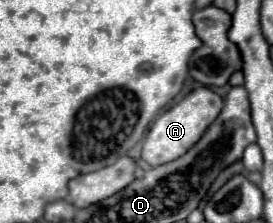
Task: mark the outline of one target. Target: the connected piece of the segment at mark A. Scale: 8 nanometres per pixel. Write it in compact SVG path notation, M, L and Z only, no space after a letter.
M208 87L194 89L180 103L176 103L168 111L164 111L154 121L154 125L148 129L148 135L142 145L142 159L146 163L150 163L152 167L158 167L162 163L170 163L170 161L182 157L204 135L204 131L210 127L210 123L220 115L222 107L224 107L222 97L218 93L214 93L212 89L208 89Z

